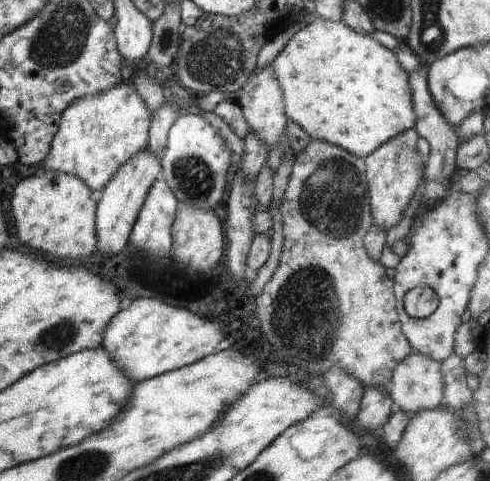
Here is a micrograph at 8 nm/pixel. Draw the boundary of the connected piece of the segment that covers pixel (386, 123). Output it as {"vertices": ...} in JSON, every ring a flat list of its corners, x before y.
{"vertices":[[317,17,305,24,290,38,270,67,283,95,285,116,303,128,313,140,331,143,365,160,383,143,403,131,415,128,409,75,398,63,396,53,371,36,350,29,341,20,331,22]]}

